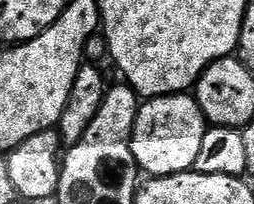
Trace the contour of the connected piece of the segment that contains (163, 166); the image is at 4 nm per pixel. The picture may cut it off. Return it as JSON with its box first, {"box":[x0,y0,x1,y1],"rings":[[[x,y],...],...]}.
{"box":[131,93,209,178],"rings":[[[190,93],[164,94],[158,98],[146,99],[140,105],[139,115],[131,133],[131,147],[135,163],[144,175],[152,178],[164,178],[170,174],[185,174],[194,167],[197,160],[197,151],[201,148],[201,140],[205,140],[205,132],[209,123],[203,116],[203,110]]]}

